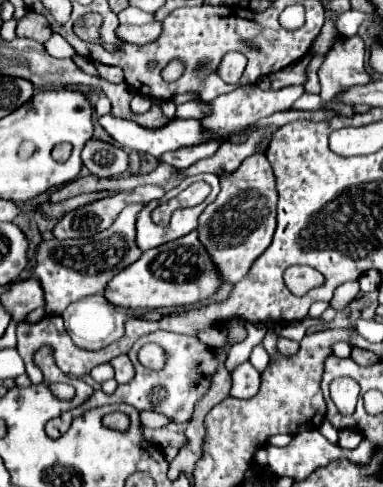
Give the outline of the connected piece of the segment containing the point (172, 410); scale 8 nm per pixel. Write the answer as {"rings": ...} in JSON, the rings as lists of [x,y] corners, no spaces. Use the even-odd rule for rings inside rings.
{"rings":[[[154,331],[154,333],[148,333],[148,335],[140,337],[134,343],[134,347],[130,349],[130,359],[132,359],[132,363],[136,367],[136,377],[130,383],[118,385],[116,393],[112,393],[112,395],[106,395],[104,391],[96,391],[82,407],[76,407],[72,411],[52,419],[46,425],[48,437],[52,437],[52,439],[62,437],[76,417],[80,417],[82,413],[86,413],[86,411],[90,411],[94,407],[112,405],[112,403],[128,403],[128,405],[136,407],[138,411],[146,411],[146,409],[148,411],[158,411],[162,415],[172,417],[176,423],[184,423],[184,421],[190,419],[190,415],[194,411],[194,403],[204,395],[206,387],[210,387],[210,375],[216,371],[216,357],[214,357],[214,353],[212,353],[212,349],[208,345],[202,345],[194,337],[172,335],[170,331]],[[146,343],[158,343],[164,349],[164,353],[166,353],[164,369],[152,371],[152,369],[146,369],[146,367],[140,365],[138,349],[142,345],[146,345]]]}

